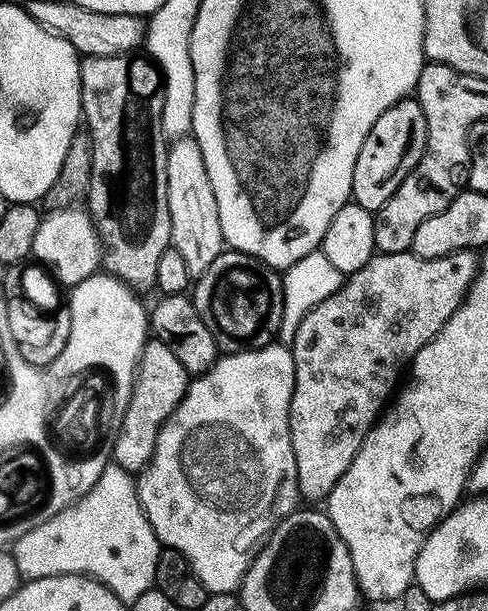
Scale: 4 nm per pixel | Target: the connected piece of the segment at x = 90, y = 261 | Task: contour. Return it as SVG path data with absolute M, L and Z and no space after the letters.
M76 206L50 211L44 216L35 233L32 258L51 272L52 278L62 288L72 289L87 277L91 277L102 266L101 239L89 217L88 210L77 211Z

